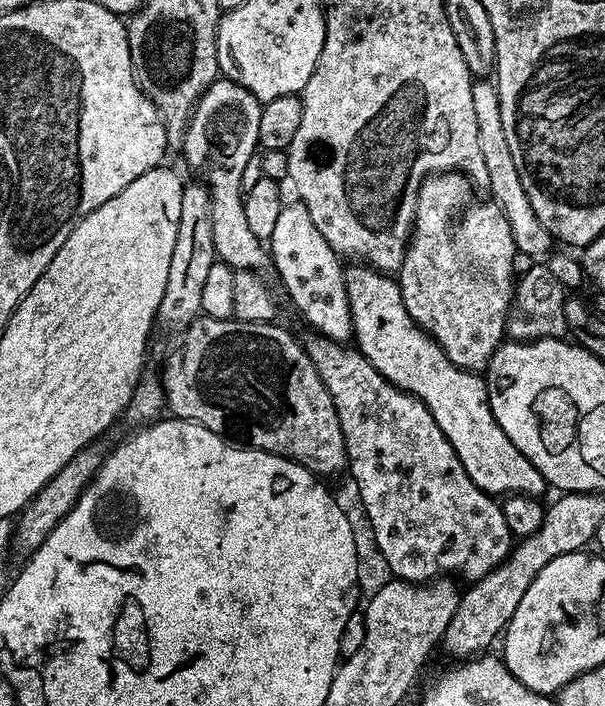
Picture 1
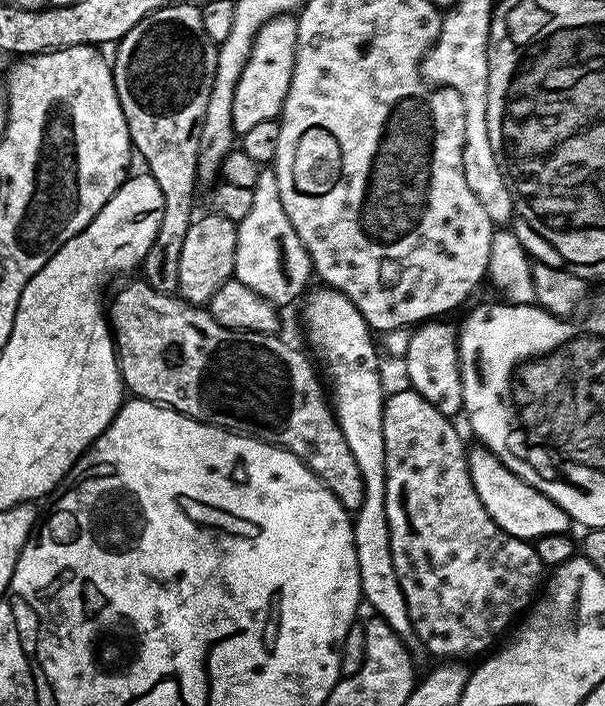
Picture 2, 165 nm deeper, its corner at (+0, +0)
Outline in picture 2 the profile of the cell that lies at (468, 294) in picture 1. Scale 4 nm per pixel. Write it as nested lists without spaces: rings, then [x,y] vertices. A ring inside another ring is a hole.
[[[444,318],[426,320],[415,329],[408,340],[408,349],[404,352],[404,372],[408,375],[407,383],[412,391],[422,394],[430,406],[434,406],[442,415],[456,418],[461,415],[464,399],[462,398],[462,374],[458,355],[458,328]]]

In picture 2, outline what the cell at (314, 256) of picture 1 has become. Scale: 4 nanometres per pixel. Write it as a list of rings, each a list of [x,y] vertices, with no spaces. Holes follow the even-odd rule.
[[[327,286],[319,287],[313,287],[303,297],[304,324],[328,371],[326,384],[330,389],[330,404],[334,409],[336,424],[342,430],[342,438],[346,438],[346,446],[350,446],[350,454],[362,474],[363,502],[354,514],[352,527],[361,597],[398,634],[400,641],[407,646],[413,663],[422,668],[430,660],[430,653],[410,622],[409,608],[394,570],[393,552],[390,550],[389,520],[386,518],[386,442],[382,438],[386,391],[380,381],[380,356],[372,341],[374,332],[368,327],[366,318],[362,318],[358,306],[354,306],[344,292]]]

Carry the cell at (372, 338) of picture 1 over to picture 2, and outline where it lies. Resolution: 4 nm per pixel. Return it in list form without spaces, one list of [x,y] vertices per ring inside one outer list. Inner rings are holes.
[[[483,446],[468,448],[468,469],[474,482],[474,490],[478,498],[482,498],[482,506],[494,518],[494,522],[506,534],[519,540],[535,542],[546,534],[565,534],[568,527],[573,527],[574,521],[546,494],[542,494],[534,486],[530,486],[518,474],[507,468],[489,448]]]

